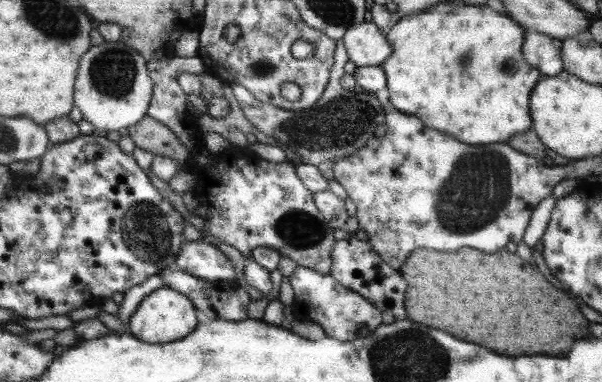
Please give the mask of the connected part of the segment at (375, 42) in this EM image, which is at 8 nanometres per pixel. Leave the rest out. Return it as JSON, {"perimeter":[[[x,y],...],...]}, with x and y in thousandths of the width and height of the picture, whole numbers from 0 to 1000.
{"perimeter":[[[601,58],[575,76],[566,107],[578,157],[591,175],[633,175],[653,136],[645,102],[620,58]]]}

